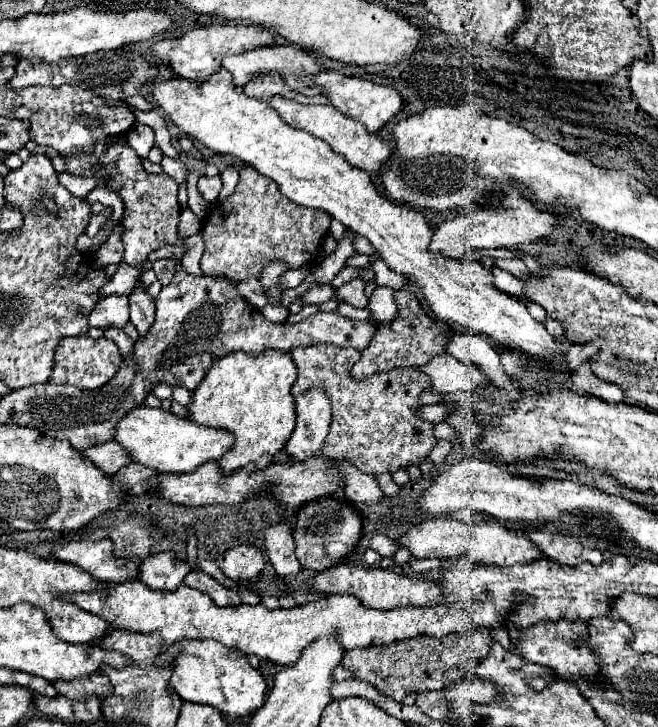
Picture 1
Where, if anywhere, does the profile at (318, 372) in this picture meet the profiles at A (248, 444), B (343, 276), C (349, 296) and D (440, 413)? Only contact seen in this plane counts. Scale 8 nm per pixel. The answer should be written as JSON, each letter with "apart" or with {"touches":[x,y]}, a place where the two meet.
{"A":{"touches":[296,371]},"B":"apart","C":"apart","D":{"touches":[422,418]}}

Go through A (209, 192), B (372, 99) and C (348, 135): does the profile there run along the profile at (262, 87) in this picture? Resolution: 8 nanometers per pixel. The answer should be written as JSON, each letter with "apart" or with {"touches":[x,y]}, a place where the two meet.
{"A":"apart","B":{"touches":[327,97]},"C":{"touches":[298,101]}}

